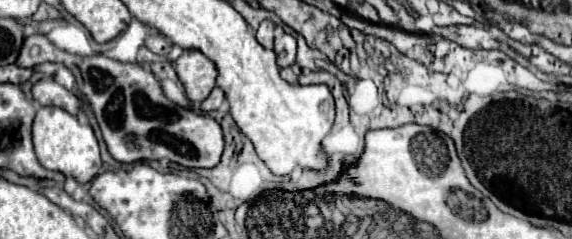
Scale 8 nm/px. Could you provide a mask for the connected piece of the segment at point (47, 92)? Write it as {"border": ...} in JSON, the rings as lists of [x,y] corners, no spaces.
{"border":[[[43,79],[33,85],[33,99],[41,105],[53,105],[61,107],[71,115],[77,115],[81,111],[81,101],[77,95],[67,91],[63,85],[59,85],[55,79]]]}

